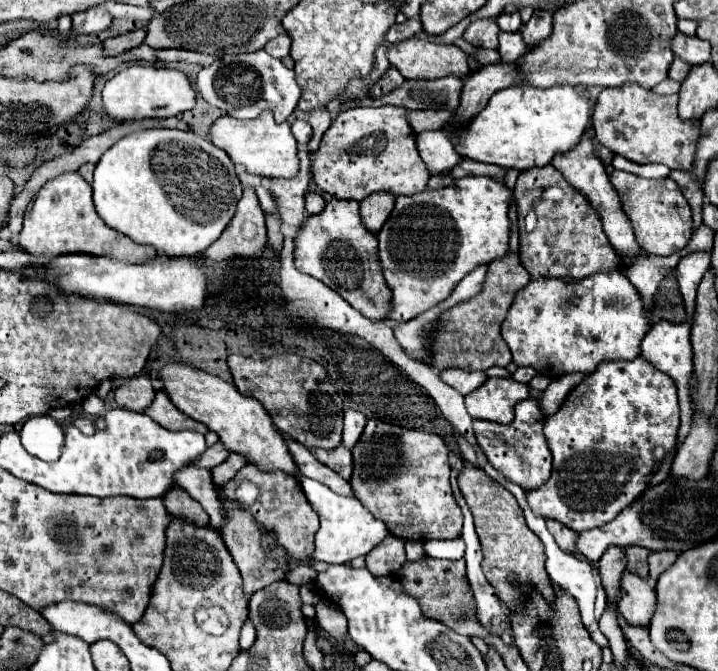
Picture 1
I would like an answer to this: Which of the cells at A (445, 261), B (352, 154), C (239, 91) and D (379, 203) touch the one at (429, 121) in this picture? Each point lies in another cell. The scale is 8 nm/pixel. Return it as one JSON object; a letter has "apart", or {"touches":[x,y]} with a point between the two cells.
{"A":"apart","B":{"touches":[409,123]},"C":"apart","D":"apart"}

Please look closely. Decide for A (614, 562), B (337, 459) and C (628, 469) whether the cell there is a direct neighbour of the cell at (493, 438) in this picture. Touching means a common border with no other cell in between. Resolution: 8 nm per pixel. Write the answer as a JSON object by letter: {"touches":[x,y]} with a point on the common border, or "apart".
{"A":"apart","B":"apart","C":{"touches":[551,456]}}

